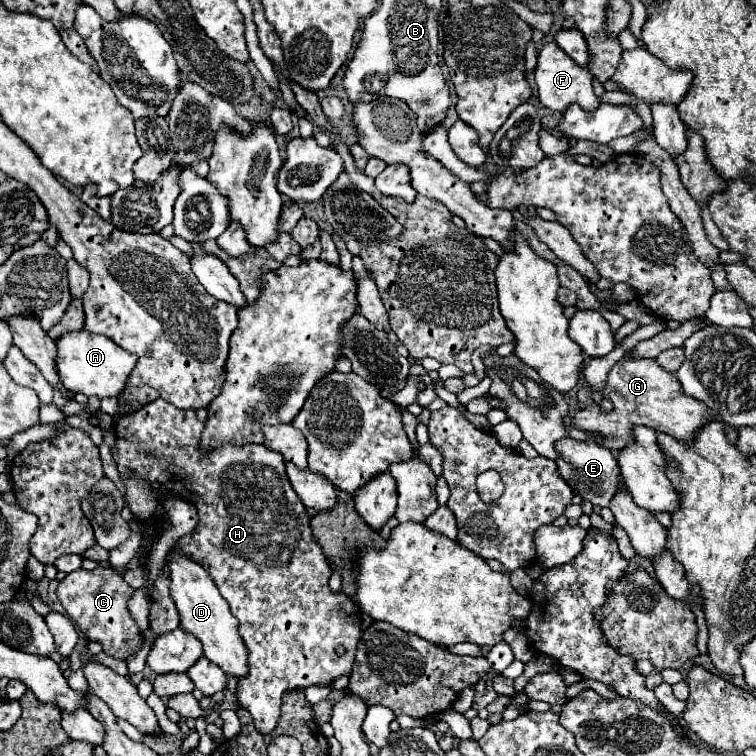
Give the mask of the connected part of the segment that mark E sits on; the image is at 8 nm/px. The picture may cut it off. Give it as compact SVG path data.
M571 437L557 441L557 451L561 451L561 459L555 461L557 473L561 473L573 493L591 501L595 507L607 507L619 487L619 465L615 455L595 441L575 441Z

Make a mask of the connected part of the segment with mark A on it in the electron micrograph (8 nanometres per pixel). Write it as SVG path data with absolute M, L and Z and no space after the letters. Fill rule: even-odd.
M89 331L67 333L57 341L57 369L67 391L83 393L87 397L119 397L127 385L127 377L137 363L137 355L121 349L109 337L101 337Z

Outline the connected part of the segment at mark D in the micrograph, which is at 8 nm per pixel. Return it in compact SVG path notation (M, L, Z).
M181 553L169 555L169 569L171 569L171 597L175 599L177 611L181 615L181 629L195 635L203 643L205 657L219 665L223 673L233 677L245 677L247 667L247 649L245 641L239 635L239 621L229 611L227 601L221 597L221 593L215 587L215 581L211 581L211 575L195 561Z

